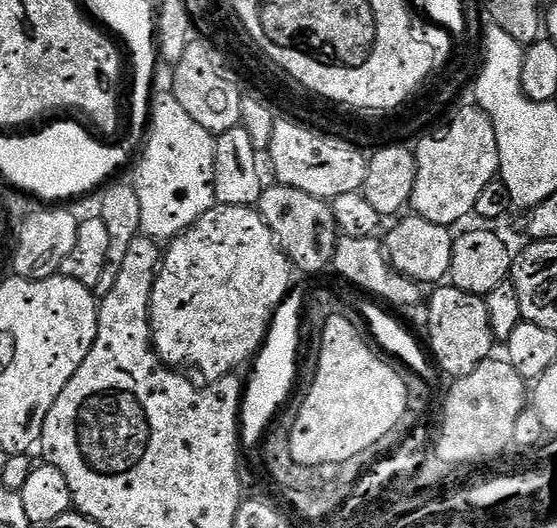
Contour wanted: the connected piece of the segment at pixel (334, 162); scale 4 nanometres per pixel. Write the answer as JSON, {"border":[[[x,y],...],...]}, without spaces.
{"border":[[[292,119],[275,121],[267,157],[273,160],[276,180],[280,184],[326,199],[362,192],[369,171],[369,157],[358,146],[342,141],[340,137],[322,135],[308,125],[298,125]]]}

